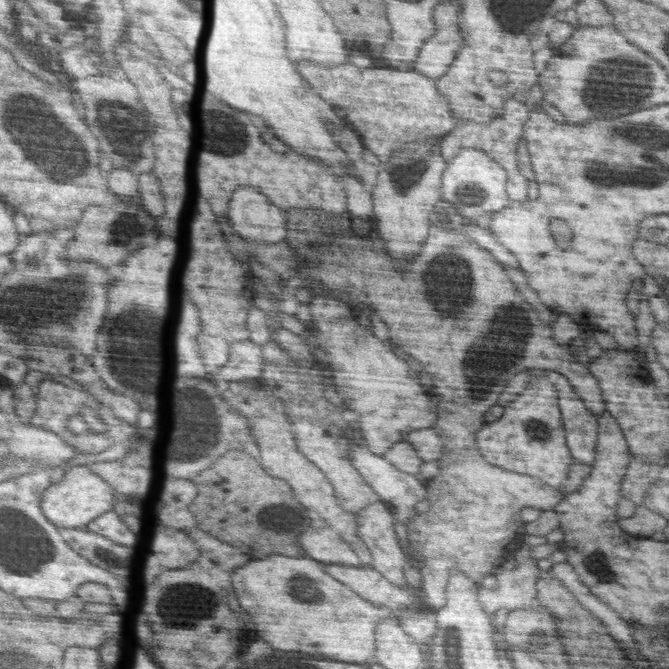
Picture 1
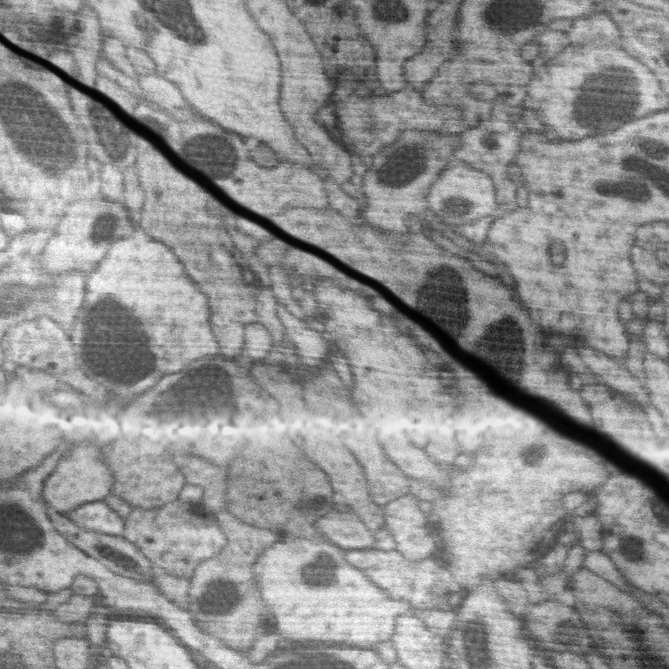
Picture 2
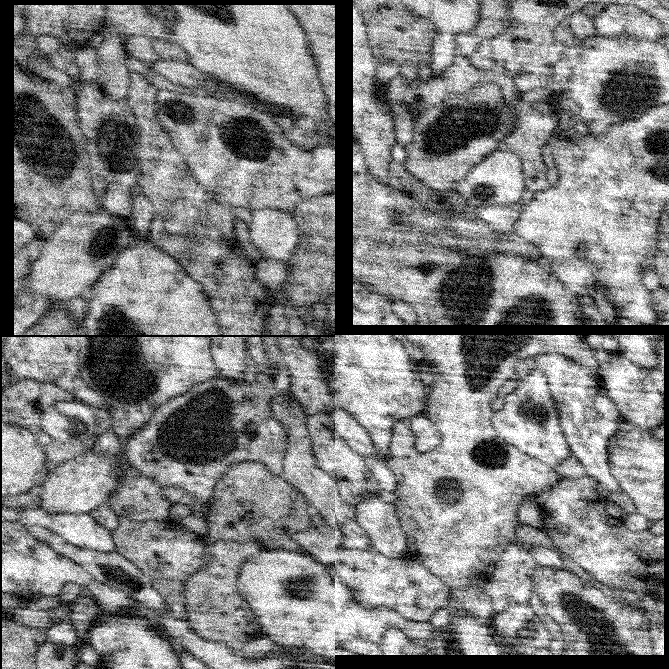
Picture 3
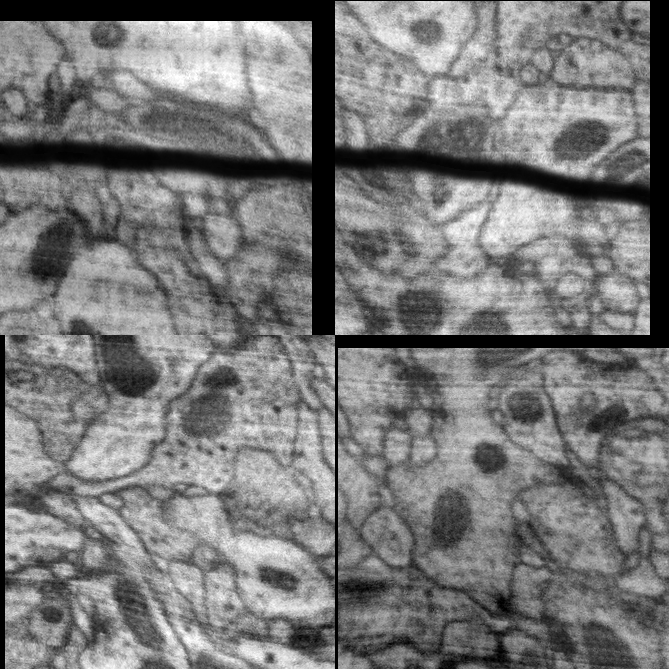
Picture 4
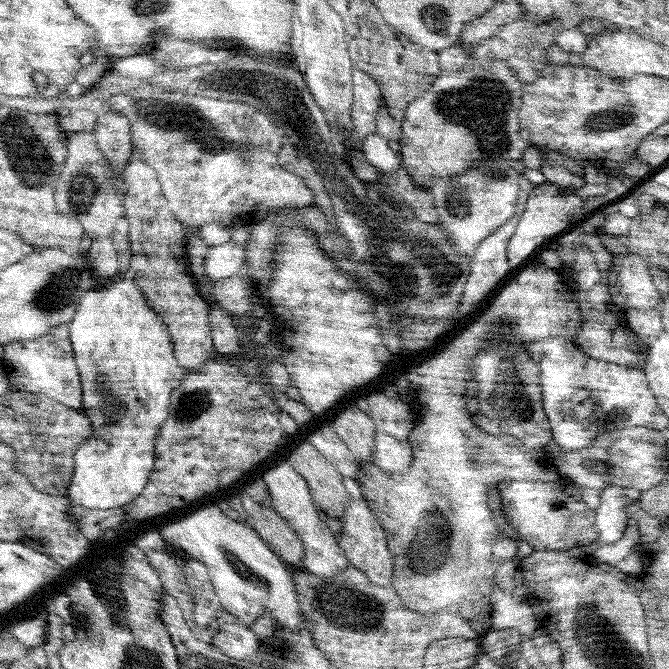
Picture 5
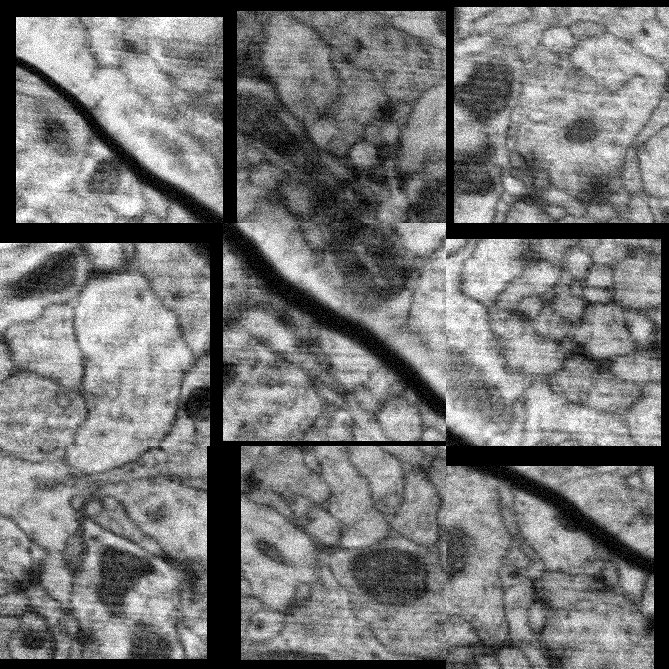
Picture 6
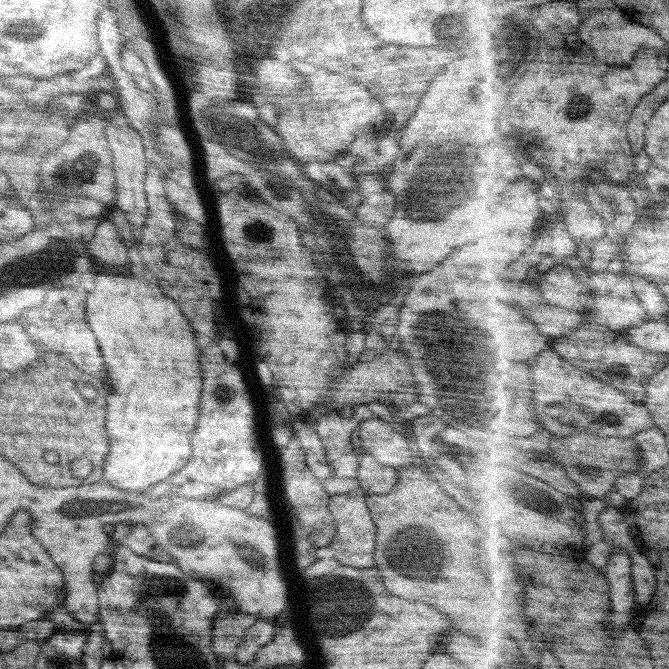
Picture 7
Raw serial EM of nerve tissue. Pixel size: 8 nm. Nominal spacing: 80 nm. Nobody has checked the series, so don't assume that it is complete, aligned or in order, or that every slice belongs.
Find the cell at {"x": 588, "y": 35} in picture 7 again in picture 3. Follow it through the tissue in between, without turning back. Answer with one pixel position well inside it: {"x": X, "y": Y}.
{"x": 618, "y": 20}

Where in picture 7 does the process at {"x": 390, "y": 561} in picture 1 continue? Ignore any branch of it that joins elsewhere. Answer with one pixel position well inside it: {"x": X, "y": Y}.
{"x": 356, "y": 541}

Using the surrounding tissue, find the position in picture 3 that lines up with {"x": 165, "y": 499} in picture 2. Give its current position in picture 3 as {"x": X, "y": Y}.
{"x": 153, "y": 516}

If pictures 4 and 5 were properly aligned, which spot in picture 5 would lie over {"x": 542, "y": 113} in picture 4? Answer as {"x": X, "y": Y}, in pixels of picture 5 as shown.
{"x": 574, "y": 90}

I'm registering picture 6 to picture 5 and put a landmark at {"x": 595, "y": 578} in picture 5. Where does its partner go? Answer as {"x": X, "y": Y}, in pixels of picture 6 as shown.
{"x": 614, "y": 616}

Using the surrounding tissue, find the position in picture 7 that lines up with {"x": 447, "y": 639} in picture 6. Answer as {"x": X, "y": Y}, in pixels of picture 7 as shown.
{"x": 429, "y": 629}

